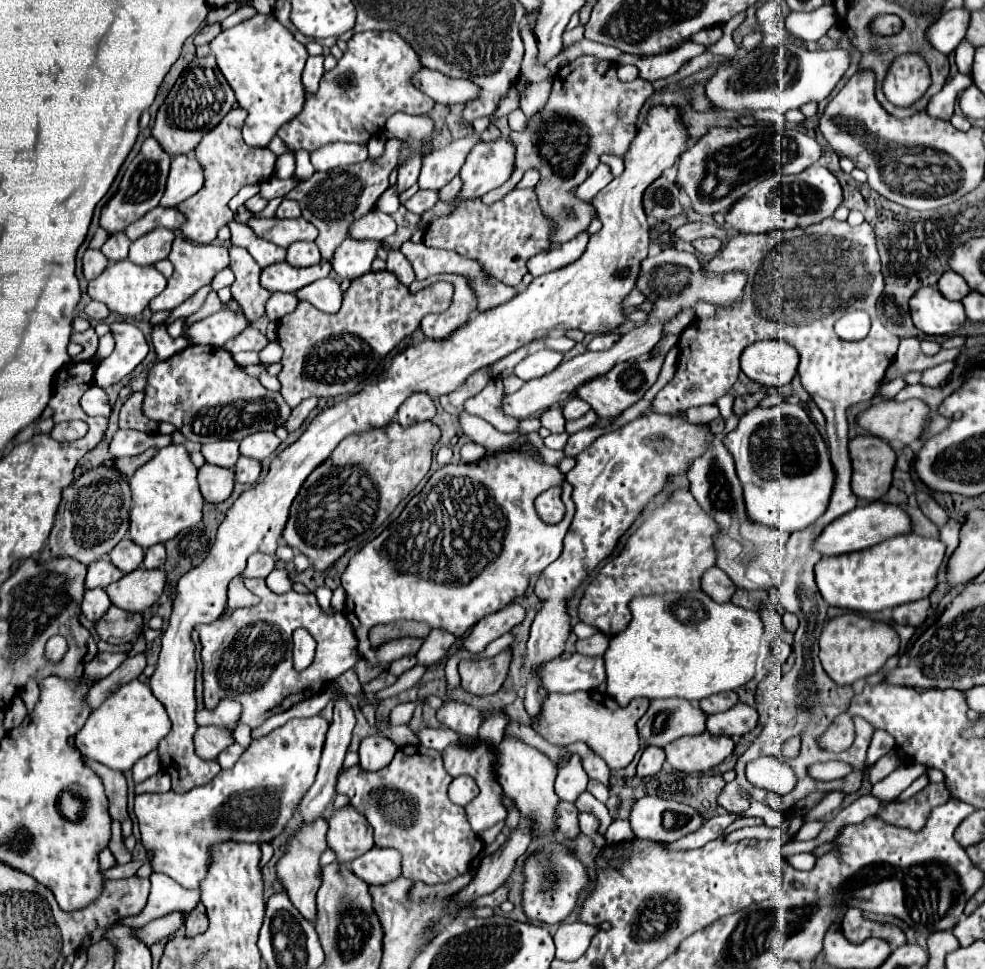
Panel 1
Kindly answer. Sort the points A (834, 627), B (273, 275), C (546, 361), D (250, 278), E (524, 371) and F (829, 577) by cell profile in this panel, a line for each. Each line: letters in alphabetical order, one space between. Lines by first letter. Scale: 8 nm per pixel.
A
B
C E
D
F

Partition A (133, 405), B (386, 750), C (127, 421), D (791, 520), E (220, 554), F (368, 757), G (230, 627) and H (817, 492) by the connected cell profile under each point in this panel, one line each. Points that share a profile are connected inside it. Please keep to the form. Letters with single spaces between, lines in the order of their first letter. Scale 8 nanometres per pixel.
A C
B F
D H
E
G

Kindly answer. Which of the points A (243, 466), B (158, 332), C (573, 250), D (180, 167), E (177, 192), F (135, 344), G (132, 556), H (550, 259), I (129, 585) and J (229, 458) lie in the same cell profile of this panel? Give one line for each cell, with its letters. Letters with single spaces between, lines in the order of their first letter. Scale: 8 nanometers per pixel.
A
B
C H
D E
F
G
I
J

